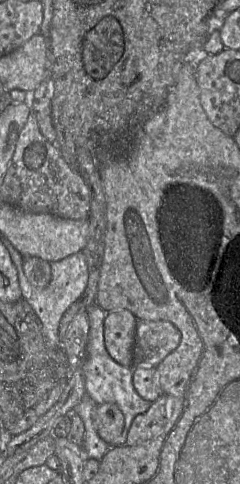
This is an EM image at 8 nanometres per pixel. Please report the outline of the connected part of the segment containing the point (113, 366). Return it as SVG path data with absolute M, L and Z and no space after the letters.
M91 305L87 309L87 314L90 331L85 357L80 362L85 379L86 394L97 405L105 403L115 404L124 415L123 432L129 432L134 419L138 415L148 411L152 403L141 398L135 391L132 381L134 367L124 367L117 364L106 350L104 342L104 321L107 312L99 305Z

